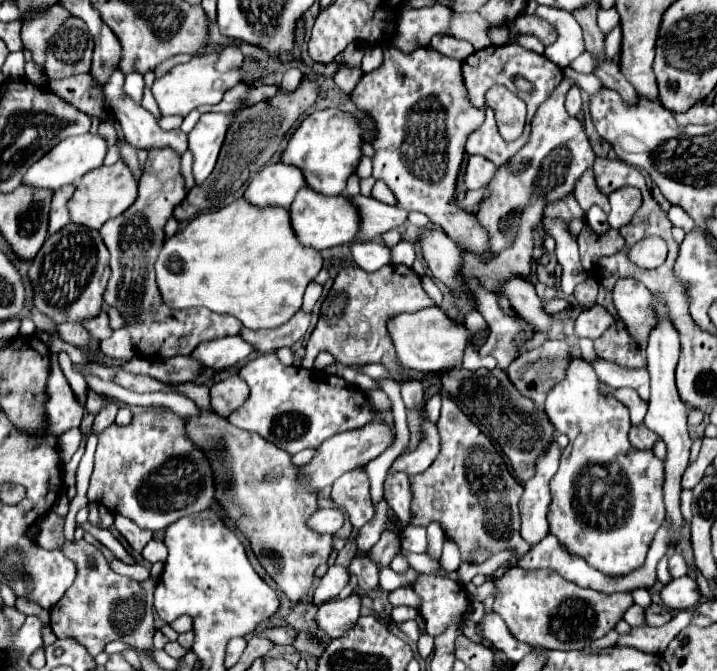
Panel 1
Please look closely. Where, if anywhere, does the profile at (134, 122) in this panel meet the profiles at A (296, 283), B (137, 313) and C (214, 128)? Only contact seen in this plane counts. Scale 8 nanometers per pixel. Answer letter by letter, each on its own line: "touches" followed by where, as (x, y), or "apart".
A: apart
B: touches (165, 148)
C: touches (188, 141)

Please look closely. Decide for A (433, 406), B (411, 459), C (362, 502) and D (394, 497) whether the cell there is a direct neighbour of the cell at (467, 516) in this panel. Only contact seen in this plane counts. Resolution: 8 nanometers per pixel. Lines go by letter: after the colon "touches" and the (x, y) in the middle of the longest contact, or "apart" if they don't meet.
A: touches (439, 411)
B: touches (435, 457)
C: apart
D: touches (412, 499)

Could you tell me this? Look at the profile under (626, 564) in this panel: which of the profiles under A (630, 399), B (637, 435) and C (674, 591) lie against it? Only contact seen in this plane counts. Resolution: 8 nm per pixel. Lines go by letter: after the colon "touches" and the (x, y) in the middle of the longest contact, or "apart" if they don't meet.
A: touches (617, 400)
B: touches (631, 443)
C: apart

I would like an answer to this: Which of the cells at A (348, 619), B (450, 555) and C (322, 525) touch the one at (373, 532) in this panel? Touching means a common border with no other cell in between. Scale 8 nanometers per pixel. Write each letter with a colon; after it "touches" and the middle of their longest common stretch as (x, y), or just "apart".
A: apart
B: apart
C: apart

